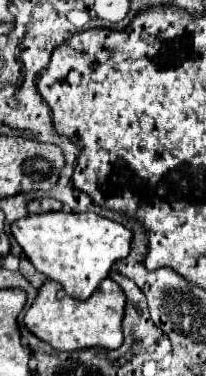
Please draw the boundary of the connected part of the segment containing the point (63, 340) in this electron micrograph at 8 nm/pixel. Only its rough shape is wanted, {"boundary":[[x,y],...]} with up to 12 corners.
{"boundary":[[107,277],[85,301],[47,281],[25,327],[59,351],[119,349],[125,293]]}

